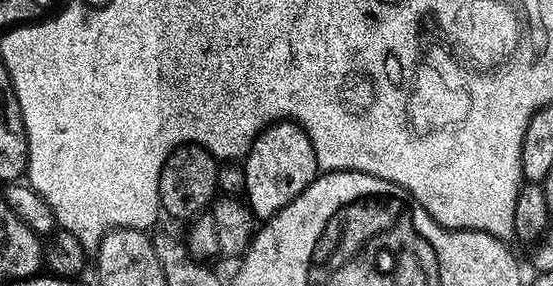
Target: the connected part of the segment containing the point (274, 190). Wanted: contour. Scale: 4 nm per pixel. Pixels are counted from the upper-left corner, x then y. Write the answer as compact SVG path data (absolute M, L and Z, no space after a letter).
M292 121L270 123L265 130L259 132L256 141L249 147L249 153L243 160L243 166L245 169L243 199L252 214L261 221L269 219L275 213L279 213L279 209L283 209L291 201L295 201L295 197L299 197L303 193L303 189L310 187L319 174L315 149L311 145L307 133Z

